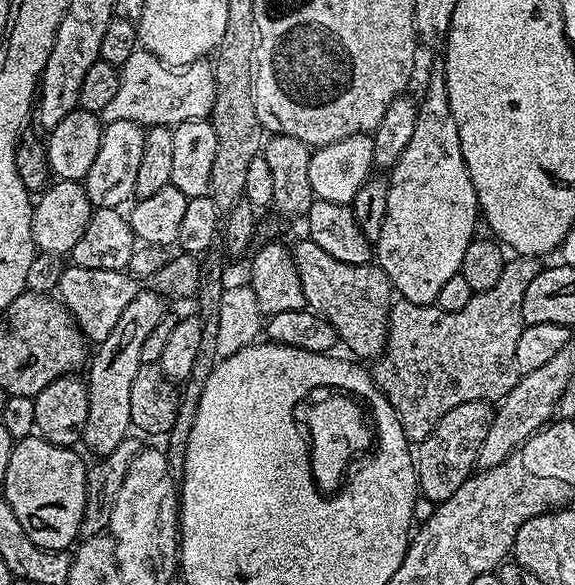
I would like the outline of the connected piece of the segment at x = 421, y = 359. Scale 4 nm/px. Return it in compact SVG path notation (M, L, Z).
M514 256L509 259L500 272L500 280L487 290L479 290L464 304L460 312L444 312L436 304L425 306L398 300L390 307L390 320L386 324L386 347L378 355L372 366L372 377L378 392L386 397L388 404L400 420L401 434L417 444L425 440L436 428L444 412L452 412L456 404L465 402L485 402L497 404L518 382L520 377L516 365L516 343L524 325L522 309L524 292L528 284L544 269L543 263L536 258Z

